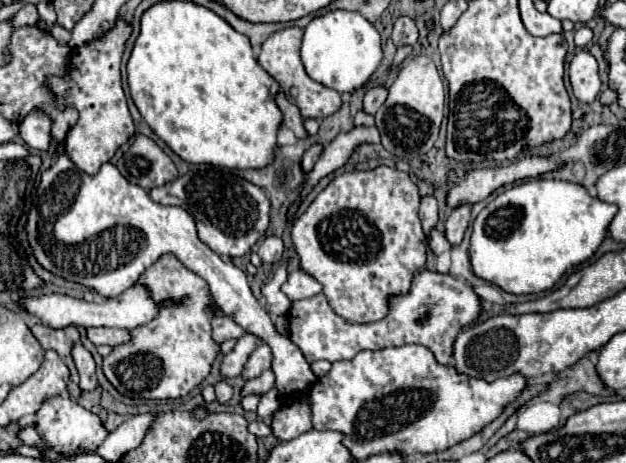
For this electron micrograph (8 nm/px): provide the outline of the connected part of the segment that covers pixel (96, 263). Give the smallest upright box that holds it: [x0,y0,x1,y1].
[27,154,317,394]

